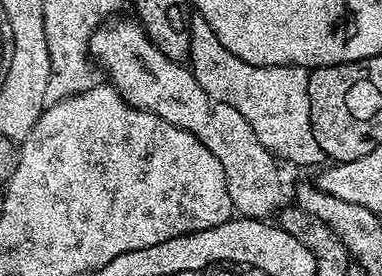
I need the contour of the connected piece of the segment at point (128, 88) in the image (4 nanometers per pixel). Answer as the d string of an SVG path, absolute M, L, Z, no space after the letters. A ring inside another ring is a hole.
M117 17L112 21L102 23L89 42L90 56L95 57L100 70L102 67L109 74L108 82L116 87L118 93L131 106L155 113L159 117L163 117L163 121L171 121L171 125L184 131L190 131L195 137L199 137L199 141L203 141L203 145L207 145L207 149L211 149L211 153L215 153L219 165L223 165L223 177L227 177L227 193L231 193L233 209L238 216L264 220L276 216L287 203L285 187L281 184L280 173L277 172L276 161L278 162L278 160L275 158L274 152L268 151L259 141L259 137L255 137L255 129L251 129L251 125L247 125L247 117L243 117L243 113L231 109L231 105L227 105L225 101L215 101L215 97L211 97L203 89L203 85L199 85L199 81L195 81L188 66L159 53L159 49L155 49L155 45L147 37L147 33L136 18L121 18Z

